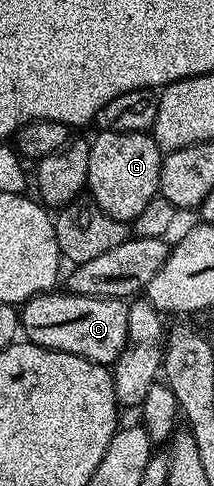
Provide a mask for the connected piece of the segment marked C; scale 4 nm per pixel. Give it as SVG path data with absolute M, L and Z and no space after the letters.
M68 293L57 294L34 295L20 308L24 338L40 347L71 353L75 357L83 357L96 363L106 365L116 363L129 343L127 327L129 309L126 300L100 299Z

